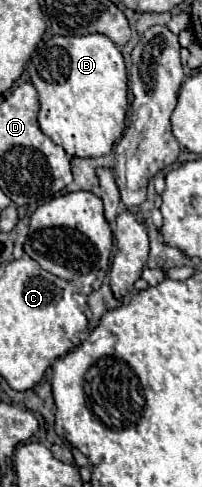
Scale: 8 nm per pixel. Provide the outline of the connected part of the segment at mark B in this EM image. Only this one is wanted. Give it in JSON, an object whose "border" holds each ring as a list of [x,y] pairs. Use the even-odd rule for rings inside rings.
{"border":[[[99,33],[77,35],[77,37],[53,35],[49,41],[43,41],[37,47],[37,51],[33,53],[27,65],[27,71],[41,101],[41,111],[39,111],[41,131],[53,143],[61,145],[69,157],[101,157],[113,149],[115,141],[121,137],[125,129],[129,97],[127,97],[127,69],[123,55],[107,35],[99,35]]]}

